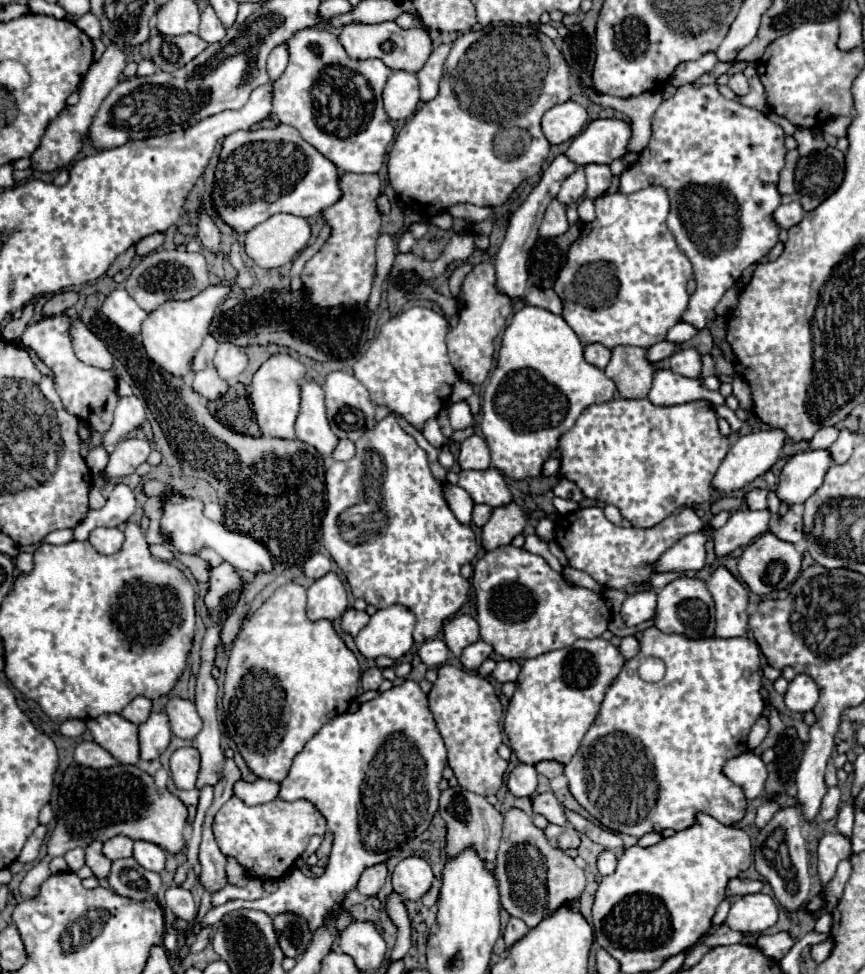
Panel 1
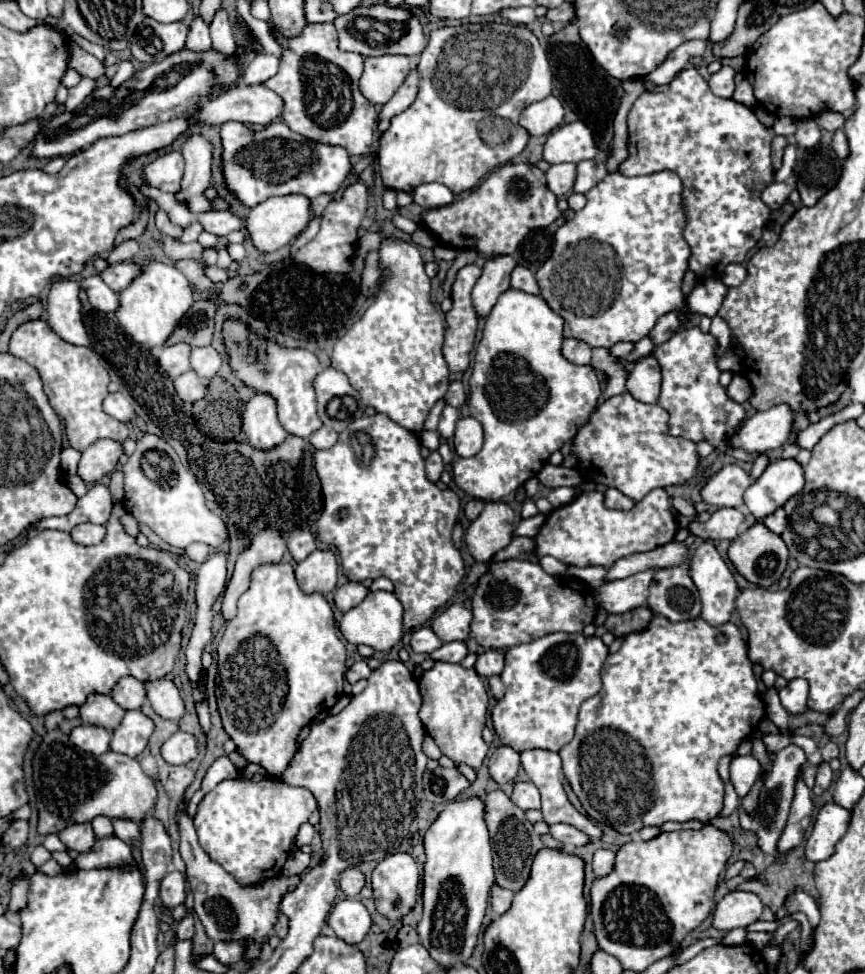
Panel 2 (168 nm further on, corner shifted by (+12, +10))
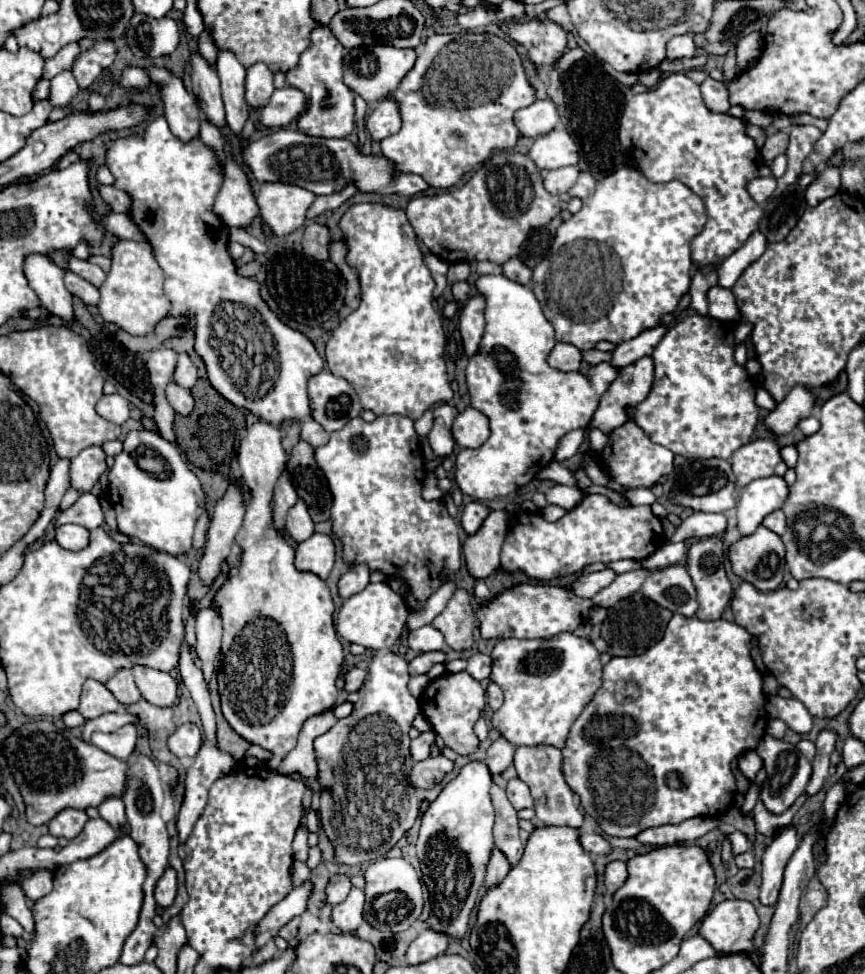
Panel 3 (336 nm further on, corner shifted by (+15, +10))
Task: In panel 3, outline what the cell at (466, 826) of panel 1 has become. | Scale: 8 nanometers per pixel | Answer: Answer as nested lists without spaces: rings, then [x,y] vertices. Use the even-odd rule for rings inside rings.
[[[437,754],[437,756],[429,756],[423,762],[413,764],[409,780],[413,786],[419,786],[419,788],[433,788],[451,770],[453,770],[453,762],[447,760],[443,754]]]

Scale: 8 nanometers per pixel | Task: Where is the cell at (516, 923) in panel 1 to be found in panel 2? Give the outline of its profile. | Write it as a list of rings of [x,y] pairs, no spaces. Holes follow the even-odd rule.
[[[492,886],[492,910],[494,910],[494,916],[502,916],[504,912],[508,912],[508,908],[512,906],[512,898],[514,898],[514,894],[510,890],[504,890],[500,886]]]

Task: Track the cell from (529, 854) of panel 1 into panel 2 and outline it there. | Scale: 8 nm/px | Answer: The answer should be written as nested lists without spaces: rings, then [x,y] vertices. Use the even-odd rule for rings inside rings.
[[[490,792],[484,798],[484,820],[490,832],[490,844],[494,852],[494,872],[496,872],[496,886],[518,892],[530,878],[530,868],[534,856],[544,848],[540,836],[534,832],[534,826],[526,820],[524,812],[502,792]]]

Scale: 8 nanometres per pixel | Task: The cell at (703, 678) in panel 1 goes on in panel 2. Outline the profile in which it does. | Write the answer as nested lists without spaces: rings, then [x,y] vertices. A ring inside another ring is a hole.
[[[654,616],[652,622],[644,630],[632,632],[632,634],[628,634],[624,638],[622,648],[606,658],[600,676],[602,676],[600,692],[596,696],[588,698],[580,706],[576,734],[574,734],[572,742],[568,742],[560,750],[560,758],[562,758],[562,766],[564,766],[564,776],[566,776],[568,784],[572,786],[574,794],[578,796],[578,800],[582,802],[582,808],[588,812],[588,816],[594,818],[600,824],[612,826],[614,830],[618,830],[622,834],[638,832],[640,828],[650,826],[650,824],[652,826],[660,826],[660,824],[664,824],[668,820],[672,820],[672,822],[690,822],[690,820],[710,822],[712,818],[716,818],[722,812],[722,808],[724,808],[724,780],[718,774],[718,760],[722,756],[734,754],[738,744],[766,716],[764,704],[756,696],[758,690],[756,690],[754,672],[752,672],[752,662],[748,660],[746,642],[744,642],[742,632],[738,630],[738,626],[734,626],[732,622],[726,622],[722,626],[710,626],[702,618],[694,618],[694,620],[686,620],[686,622],[670,622],[666,618]],[[718,634],[724,634],[726,642],[718,642]]]

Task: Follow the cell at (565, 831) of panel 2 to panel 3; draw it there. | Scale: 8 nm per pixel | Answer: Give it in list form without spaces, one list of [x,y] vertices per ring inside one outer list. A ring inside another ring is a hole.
[[[597,832],[591,834],[581,834],[581,846],[589,852],[589,854],[611,854],[611,844]]]

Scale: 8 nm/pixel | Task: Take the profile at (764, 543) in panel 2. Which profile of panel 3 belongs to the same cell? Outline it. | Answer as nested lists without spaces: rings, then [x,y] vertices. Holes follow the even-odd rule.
[[[759,526],[755,534],[743,536],[739,542],[735,542],[729,548],[729,560],[733,566],[733,572],[741,576],[745,582],[753,584],[761,592],[771,592],[777,590],[781,580],[783,580],[783,568],[785,568],[785,546],[781,538],[771,532],[765,526]]]

